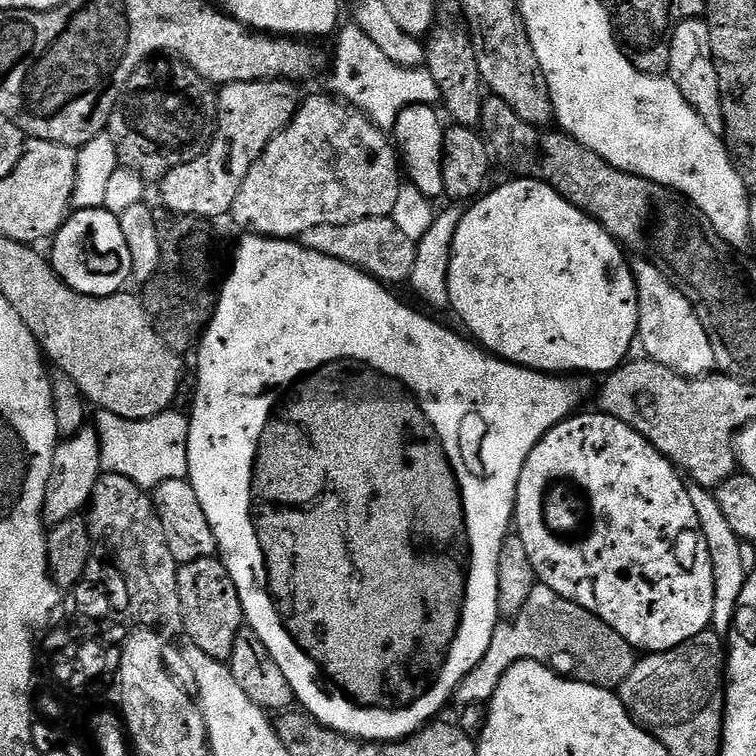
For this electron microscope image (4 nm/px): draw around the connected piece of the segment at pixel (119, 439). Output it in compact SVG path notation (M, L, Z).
M101 409L94 418L99 434L100 460L107 473L122 474L145 490L154 490L162 482L187 479L189 470L189 417L169 410L154 418L119 418Z

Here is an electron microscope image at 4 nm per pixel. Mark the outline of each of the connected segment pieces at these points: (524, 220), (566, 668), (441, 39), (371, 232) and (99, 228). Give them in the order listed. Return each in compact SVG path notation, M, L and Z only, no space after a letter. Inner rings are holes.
M512 178L509 184L504 184L493 192L485 191L469 208L472 209L464 212L462 222L454 234L448 275L448 302L451 311L456 311L457 318L472 331L470 336L475 343L502 360L520 364L523 368L533 368L535 372L549 374L576 374L572 372L607 374L629 359L628 351L631 350L632 344L634 348L640 331L640 303L636 283L632 277L632 265L629 257L624 257L625 249L597 220L591 220L585 212L578 210L566 198L562 198L562 194L558 194L549 184L527 178Z
M537 583L536 588L530 590L530 598L526 598L523 610L507 622L496 625L482 662L478 662L478 666L474 666L470 674L466 674L466 678L458 686L454 700L460 706L487 705L494 690L498 690L498 682L502 682L502 674L510 666L523 660L536 660L560 676L616 690L628 677L630 670L634 670L637 659L637 649L626 642L626 638L622 638L622 634L618 634L614 626L610 626L581 604L558 595L550 590L550 586Z
M452 16L437 19L425 43L425 67L440 90L442 104L448 107L453 123L463 127L477 127L481 120L484 87L478 70L477 54L465 27L458 26Z
M387 216L366 218L349 224L314 226L314 230L304 232L302 242L310 250L318 250L318 254L352 264L392 286L396 286L399 280L407 281L414 270L416 241L406 238L406 234L402 234L402 230L398 230L395 222Z
M81 208L73 211L56 231L51 241L50 263L62 282L78 294L109 296L121 291L132 276L130 246L126 246L126 234L122 234L119 216L105 208Z

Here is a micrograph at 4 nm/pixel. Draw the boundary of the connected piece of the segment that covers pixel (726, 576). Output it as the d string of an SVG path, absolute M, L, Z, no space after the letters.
M688 484L690 502L694 502L694 514L698 514L700 533L706 538L706 546L710 550L711 572L714 574L714 610L711 627L721 634L732 630L732 619L738 606L738 598L742 598L742 588L747 580L748 566L744 564L744 552L740 537L734 534L734 526L726 522L726 514L722 514L722 506L718 506L715 495L700 484Z

